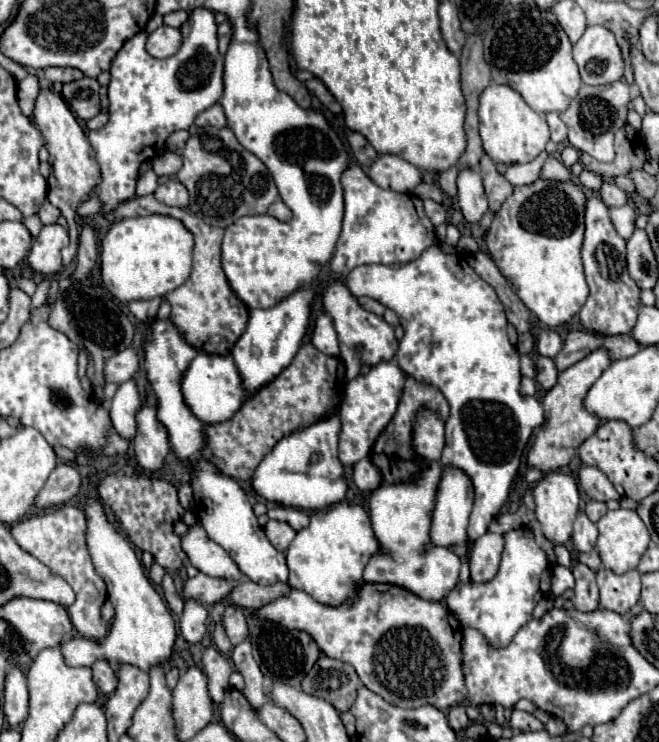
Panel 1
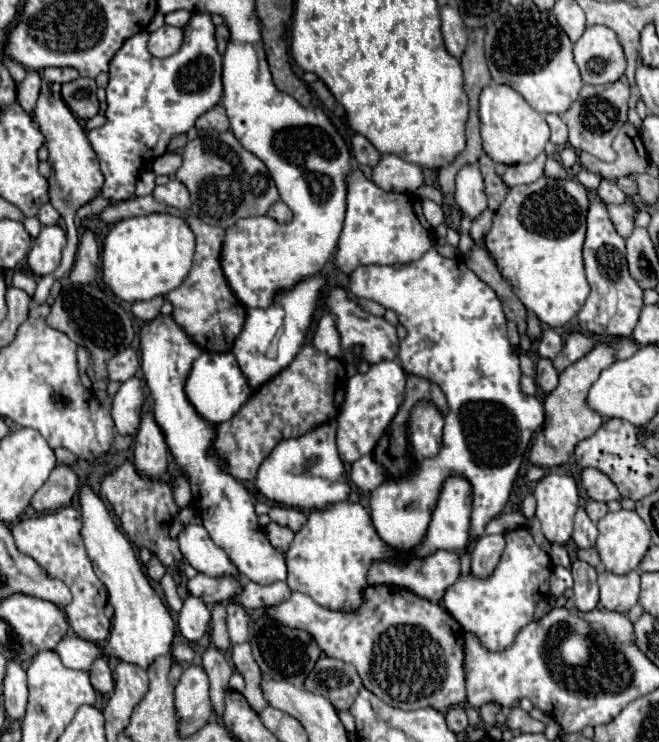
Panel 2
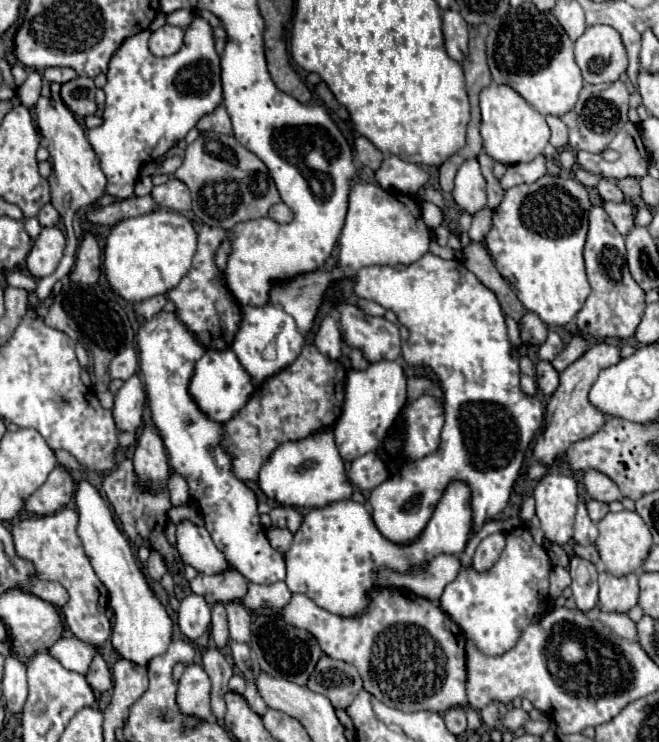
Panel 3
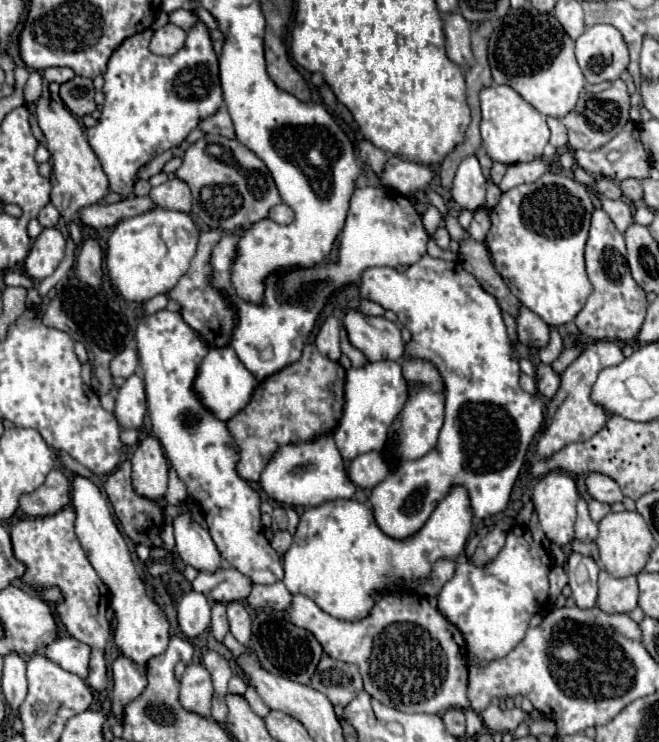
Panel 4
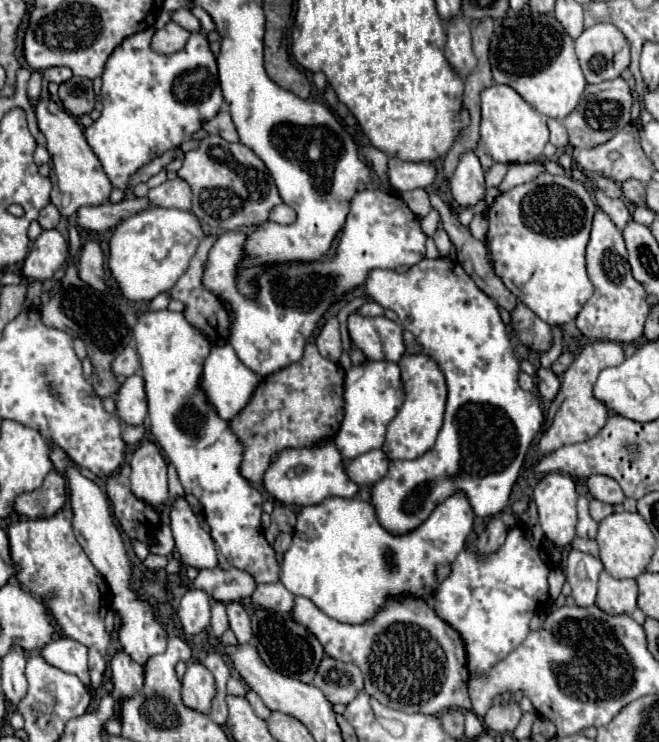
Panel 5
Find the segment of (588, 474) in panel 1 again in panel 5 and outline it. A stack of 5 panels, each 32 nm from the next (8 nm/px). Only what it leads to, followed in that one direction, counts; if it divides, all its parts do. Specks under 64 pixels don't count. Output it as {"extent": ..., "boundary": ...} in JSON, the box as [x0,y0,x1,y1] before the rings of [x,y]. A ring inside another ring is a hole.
{"extent":[586,474,624,504],"boundary":[[[592,474],[592,476],[588,476],[586,486],[588,486],[588,492],[600,502],[606,502],[606,504],[620,504],[620,502],[624,502],[622,488],[618,486],[616,480],[612,480],[608,476]]]}

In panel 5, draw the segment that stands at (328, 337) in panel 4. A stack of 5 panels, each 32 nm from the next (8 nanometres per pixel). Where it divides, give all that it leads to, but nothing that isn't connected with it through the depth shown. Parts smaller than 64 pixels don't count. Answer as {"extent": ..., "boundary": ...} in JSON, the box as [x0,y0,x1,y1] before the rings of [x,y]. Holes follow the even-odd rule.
{"extent":[316,318,342,362],"boundary":[[[330,318],[318,338],[316,338],[316,346],[320,350],[320,354],[332,362],[338,362],[340,360],[340,354],[342,354],[342,342],[340,342],[340,330],[338,330],[338,320],[336,318]]]}

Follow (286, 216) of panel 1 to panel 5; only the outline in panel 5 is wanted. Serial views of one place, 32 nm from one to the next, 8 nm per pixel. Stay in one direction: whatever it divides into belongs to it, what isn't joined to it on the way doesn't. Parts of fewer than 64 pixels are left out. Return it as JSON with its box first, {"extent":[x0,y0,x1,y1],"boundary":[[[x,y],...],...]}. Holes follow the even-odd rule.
{"extent":[270,204,296,224],"boundary":[[[278,204],[270,212],[270,220],[278,222],[278,224],[292,224],[296,220],[296,212],[290,206],[286,206],[286,204]]]}

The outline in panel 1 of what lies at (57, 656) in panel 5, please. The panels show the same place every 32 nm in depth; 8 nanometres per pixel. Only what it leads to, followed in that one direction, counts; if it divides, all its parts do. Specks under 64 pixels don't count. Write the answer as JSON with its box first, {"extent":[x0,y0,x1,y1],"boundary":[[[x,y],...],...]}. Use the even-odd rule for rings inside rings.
{"extent":[62,500,176,672],"boundary":[[[86,500],[86,518],[88,532],[86,542],[90,556],[94,560],[96,572],[104,578],[108,586],[108,600],[114,604],[114,620],[110,632],[104,640],[88,640],[74,636],[62,642],[64,658],[70,666],[92,666],[96,660],[108,660],[116,664],[132,664],[144,672],[150,672],[152,666],[164,664],[174,654],[176,644],[176,624],[172,614],[168,612],[160,594],[152,588],[148,578],[144,576],[144,568],[130,548],[130,544],[116,532],[116,528],[108,522],[98,500]]]}

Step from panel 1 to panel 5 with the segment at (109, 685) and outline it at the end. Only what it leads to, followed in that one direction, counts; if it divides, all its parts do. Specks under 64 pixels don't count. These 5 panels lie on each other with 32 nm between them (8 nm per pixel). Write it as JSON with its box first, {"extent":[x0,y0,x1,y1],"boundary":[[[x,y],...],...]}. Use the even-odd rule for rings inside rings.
{"extent":[8,506,112,690],"boundary":[[[70,506],[58,510],[50,518],[22,518],[8,528],[10,552],[14,562],[20,566],[20,584],[38,594],[50,608],[52,618],[60,624],[68,638],[74,638],[88,646],[90,650],[90,682],[98,690],[106,680],[106,648],[110,644],[110,634],[106,632],[104,616],[112,604],[110,588],[96,572],[84,550],[80,548],[72,532],[72,510]]]}

